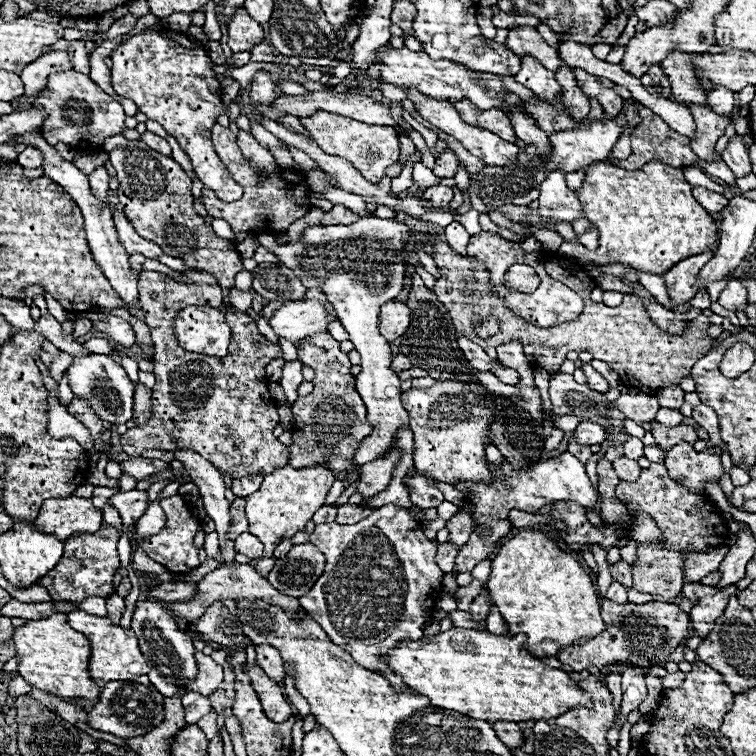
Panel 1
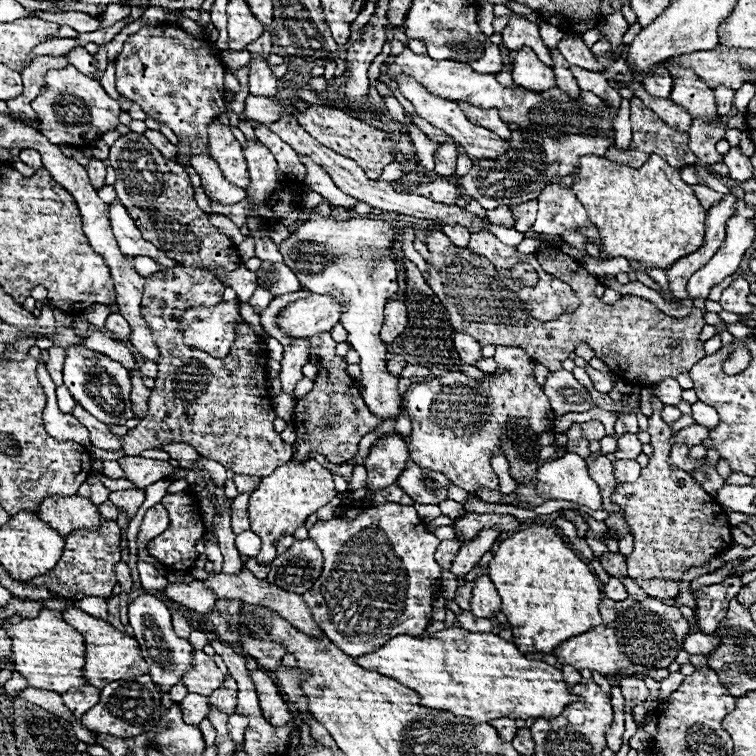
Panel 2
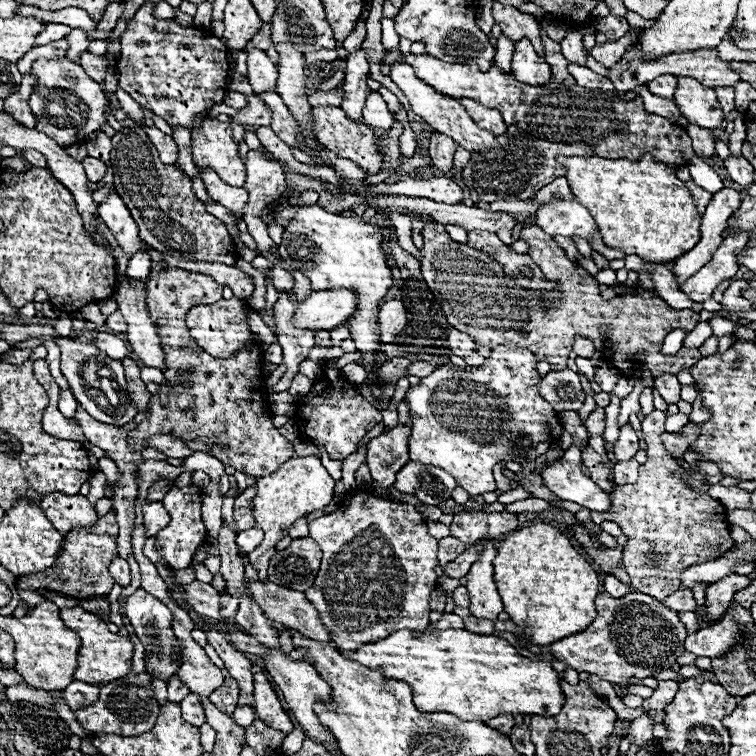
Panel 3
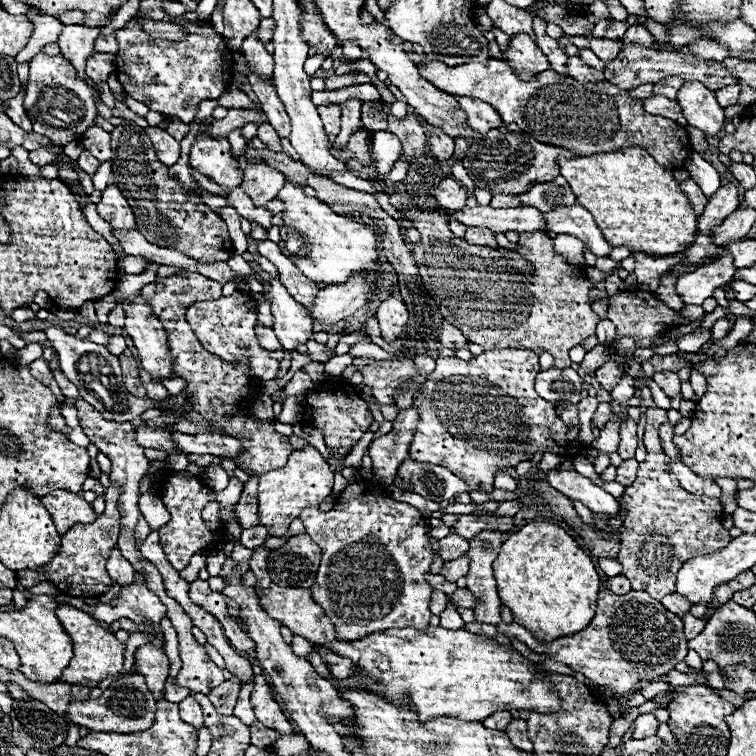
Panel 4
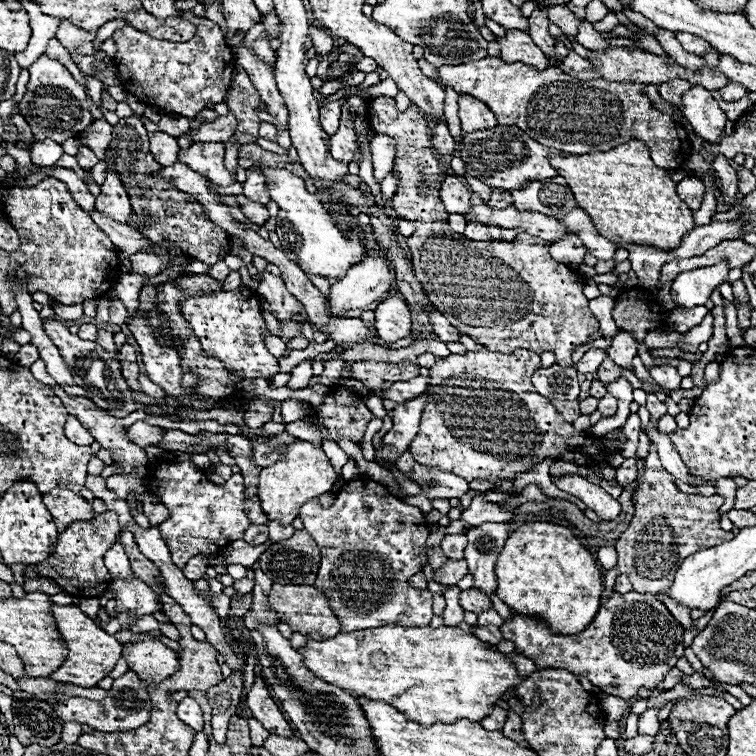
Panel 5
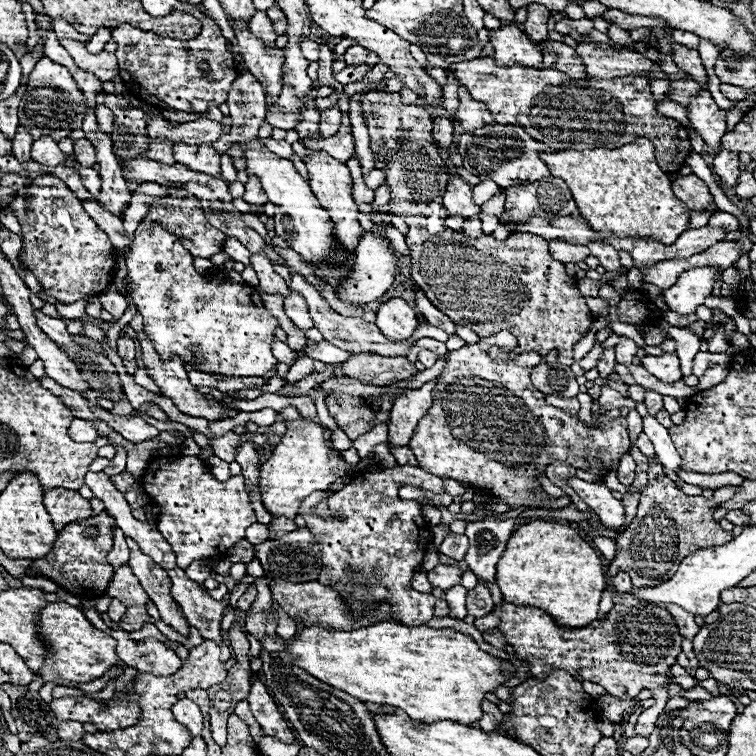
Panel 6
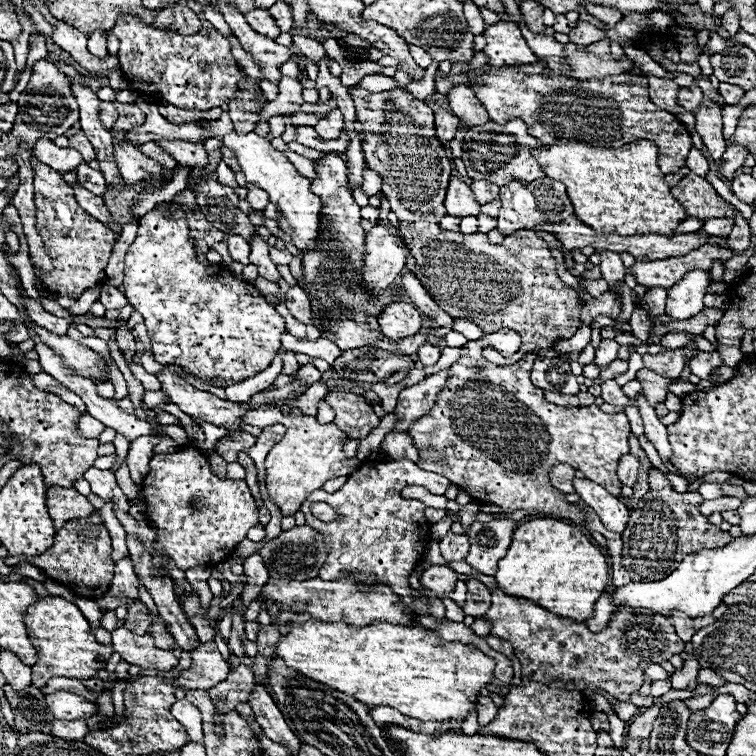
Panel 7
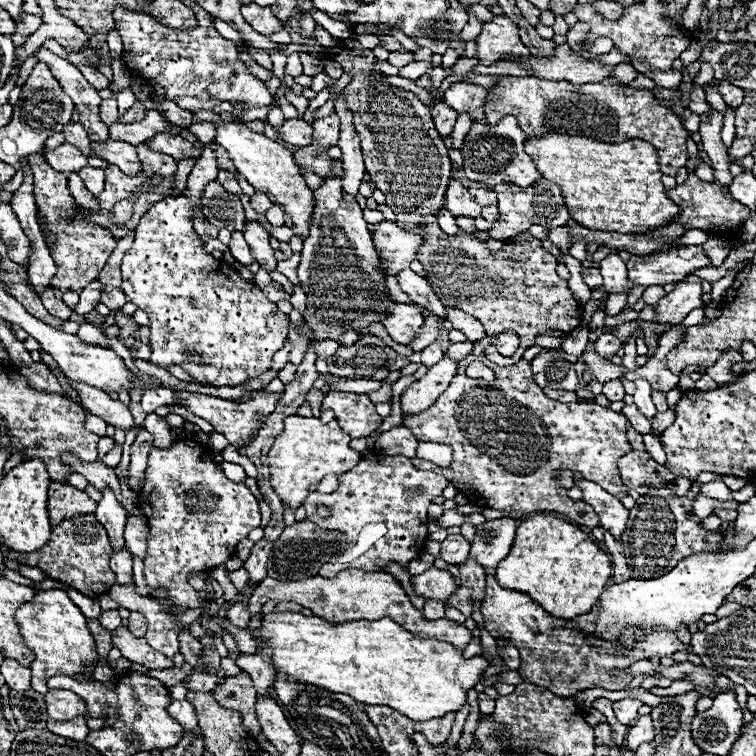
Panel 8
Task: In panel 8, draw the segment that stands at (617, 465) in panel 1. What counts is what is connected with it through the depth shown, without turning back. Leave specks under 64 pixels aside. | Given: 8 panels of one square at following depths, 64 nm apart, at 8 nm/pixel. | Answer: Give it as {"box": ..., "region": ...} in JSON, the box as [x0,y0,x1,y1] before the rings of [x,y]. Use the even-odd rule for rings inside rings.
{"box":[618,452,692,496],"region":[[[628,452],[618,460],[618,470],[622,476],[622,482],[628,488],[638,488],[638,486],[660,486],[660,488],[670,488],[678,496],[686,496],[690,490],[692,482],[684,480],[682,476],[672,474],[668,468],[662,464],[654,462],[648,452]]]}

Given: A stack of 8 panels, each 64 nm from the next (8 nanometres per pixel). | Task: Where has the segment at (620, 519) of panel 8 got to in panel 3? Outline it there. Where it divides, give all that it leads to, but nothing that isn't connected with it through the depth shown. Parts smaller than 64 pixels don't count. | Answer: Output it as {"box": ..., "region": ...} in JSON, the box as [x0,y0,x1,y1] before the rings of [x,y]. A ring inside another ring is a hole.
{"box":[542,446,610,512],"region":[[[570,446],[560,460],[542,470],[542,482],[562,500],[576,502],[592,512],[606,512],[610,508],[610,496],[582,472],[580,458],[580,450]]]}

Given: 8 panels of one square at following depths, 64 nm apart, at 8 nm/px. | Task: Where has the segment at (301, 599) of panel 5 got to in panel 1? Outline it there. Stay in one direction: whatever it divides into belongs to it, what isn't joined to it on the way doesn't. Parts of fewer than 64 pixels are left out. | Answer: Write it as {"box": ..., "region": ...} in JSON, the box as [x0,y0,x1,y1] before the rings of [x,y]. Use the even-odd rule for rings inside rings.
{"box":[166,562,300,622],"region":[[[230,562],[230,564],[224,564],[222,568],[210,572],[208,576],[204,576],[202,582],[198,582],[198,588],[196,588],[196,596],[190,598],[190,600],[180,600],[180,602],[170,602],[166,604],[170,614],[176,616],[176,618],[182,618],[186,622],[192,622],[192,620],[198,620],[206,608],[216,602],[216,600],[224,600],[224,598],[230,598],[230,600],[240,600],[240,598],[248,598],[248,600],[256,600],[256,598],[262,598],[262,600],[268,600],[270,604],[276,604],[280,608],[284,608],[286,612],[296,612],[300,610],[298,606],[298,600],[292,598],[292,596],[284,596],[282,592],[276,592],[276,588],[272,588],[268,584],[266,578],[262,578],[250,564],[238,564],[238,562]]]}

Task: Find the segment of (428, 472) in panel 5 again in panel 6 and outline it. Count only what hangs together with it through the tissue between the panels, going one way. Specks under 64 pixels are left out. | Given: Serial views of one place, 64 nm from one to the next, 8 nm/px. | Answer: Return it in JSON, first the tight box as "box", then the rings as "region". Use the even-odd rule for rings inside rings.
{"box":[392,446,466,496],"region":[[[408,446],[394,448],[394,450],[392,450],[392,454],[394,454],[394,458],[396,458],[396,462],[398,462],[400,466],[408,466],[408,464],[412,464],[412,466],[418,466],[418,464],[416,464],[416,458],[412,456],[412,450],[410,450]],[[442,478],[444,480],[444,494],[450,494],[450,496],[462,496],[466,492],[466,484],[460,484],[458,480],[454,478]]]}

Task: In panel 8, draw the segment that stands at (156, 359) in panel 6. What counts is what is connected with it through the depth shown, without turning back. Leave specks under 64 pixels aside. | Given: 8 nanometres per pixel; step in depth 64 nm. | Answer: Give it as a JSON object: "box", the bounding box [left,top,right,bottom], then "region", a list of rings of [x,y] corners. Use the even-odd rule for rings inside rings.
{"box":[174,390,282,444],"region":[[[174,390],[174,392],[176,392],[176,396],[178,396],[178,400],[180,400],[178,406],[186,408],[188,412],[192,412],[192,414],[198,416],[198,418],[208,420],[208,422],[216,428],[216,432],[220,432],[220,434],[226,436],[226,440],[228,440],[230,444],[244,444],[246,440],[252,440],[252,438],[256,436],[256,430],[260,428],[258,422],[256,422],[258,412],[262,412],[262,414],[274,412],[278,400],[282,398],[282,394],[260,392],[260,394],[256,394],[254,398],[250,398],[248,402],[244,402],[244,404],[236,404],[236,402],[230,402],[230,400],[222,400],[222,398],[218,398],[218,396],[208,396],[208,394],[188,392],[188,390]]]}

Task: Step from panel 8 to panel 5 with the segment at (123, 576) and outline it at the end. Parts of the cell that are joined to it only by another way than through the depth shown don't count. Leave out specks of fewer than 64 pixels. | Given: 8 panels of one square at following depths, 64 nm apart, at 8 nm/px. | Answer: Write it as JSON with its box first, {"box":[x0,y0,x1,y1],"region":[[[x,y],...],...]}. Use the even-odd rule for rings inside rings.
{"box":[112,580,162,618],"region":[[[116,580],[112,582],[112,590],[118,602],[118,614],[132,614],[134,618],[152,616],[154,612],[162,612],[158,596],[154,590],[142,580]]]}

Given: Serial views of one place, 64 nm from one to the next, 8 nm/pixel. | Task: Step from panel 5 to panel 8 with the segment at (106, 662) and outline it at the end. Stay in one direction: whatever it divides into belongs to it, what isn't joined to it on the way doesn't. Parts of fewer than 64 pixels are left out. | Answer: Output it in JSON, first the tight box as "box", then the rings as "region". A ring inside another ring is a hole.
{"box":[16,590,100,694],"region":[[[40,590],[36,596],[22,604],[16,612],[16,622],[24,636],[26,646],[34,652],[36,660],[30,664],[32,668],[32,688],[40,694],[46,694],[46,680],[58,674],[74,676],[82,674],[84,668],[92,668],[100,662],[96,644],[92,634],[88,632],[86,618],[78,610],[78,606],[68,598],[64,590]]]}

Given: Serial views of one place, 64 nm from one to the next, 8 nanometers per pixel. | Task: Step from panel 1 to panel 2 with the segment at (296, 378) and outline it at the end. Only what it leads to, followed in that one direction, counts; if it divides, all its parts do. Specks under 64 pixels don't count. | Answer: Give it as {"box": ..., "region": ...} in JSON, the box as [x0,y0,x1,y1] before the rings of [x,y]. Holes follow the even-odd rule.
{"box":[280,338,308,396],"region":[[[290,338],[290,348],[284,352],[282,358],[282,372],[280,372],[280,382],[282,392],[294,396],[294,388],[298,384],[298,380],[302,378],[302,366],[308,362],[308,340],[300,338],[294,340]]]}

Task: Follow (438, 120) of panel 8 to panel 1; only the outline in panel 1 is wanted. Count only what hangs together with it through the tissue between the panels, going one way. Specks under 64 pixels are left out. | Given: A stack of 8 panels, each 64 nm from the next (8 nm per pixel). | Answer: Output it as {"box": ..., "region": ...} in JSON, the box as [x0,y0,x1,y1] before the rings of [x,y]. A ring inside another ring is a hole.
{"box":[432,152,458,178],"region":[[[444,152],[440,154],[440,158],[436,160],[436,166],[432,170],[436,176],[440,178],[454,178],[454,174],[458,172],[458,158],[452,152]]]}

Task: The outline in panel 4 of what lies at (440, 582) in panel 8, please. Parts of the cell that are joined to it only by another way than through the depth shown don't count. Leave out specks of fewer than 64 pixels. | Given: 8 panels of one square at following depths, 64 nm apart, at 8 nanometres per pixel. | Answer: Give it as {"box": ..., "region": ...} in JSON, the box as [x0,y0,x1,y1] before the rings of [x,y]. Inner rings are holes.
{"box":[440,554,470,582],"region":[[[462,554],[462,556],[460,556],[460,558],[456,558],[456,560],[444,562],[444,566],[442,566],[440,574],[442,574],[442,576],[446,576],[448,580],[456,582],[458,578],[462,578],[462,576],[466,576],[466,574],[468,574],[468,568],[470,568],[468,554]]]}

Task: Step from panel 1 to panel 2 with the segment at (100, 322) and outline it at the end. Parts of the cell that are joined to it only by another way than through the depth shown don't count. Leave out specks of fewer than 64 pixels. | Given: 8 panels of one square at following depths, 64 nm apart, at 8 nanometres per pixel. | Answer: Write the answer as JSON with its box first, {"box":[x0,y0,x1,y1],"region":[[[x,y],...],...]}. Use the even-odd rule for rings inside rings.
{"box":[104,314,130,342],"region":[[[110,314],[104,324],[104,330],[112,332],[116,336],[116,340],[120,340],[120,342],[130,340],[130,324],[120,314]]]}

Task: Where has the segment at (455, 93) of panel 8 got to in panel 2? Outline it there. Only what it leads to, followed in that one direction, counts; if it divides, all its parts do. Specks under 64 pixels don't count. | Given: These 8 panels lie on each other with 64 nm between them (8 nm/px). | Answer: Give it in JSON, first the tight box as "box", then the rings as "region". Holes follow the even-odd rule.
{"box":[458,102,510,140],"region":[[[458,102],[462,112],[466,114],[468,120],[472,120],[472,124],[480,124],[482,128],[488,128],[492,132],[496,132],[500,138],[508,140],[510,138],[510,126],[500,118],[498,110],[496,108],[490,108],[490,110],[482,110],[482,108],[476,108],[472,106],[470,102]]]}

